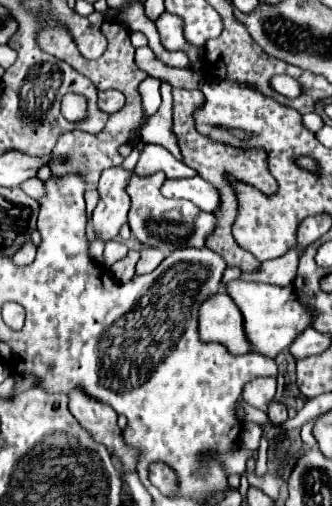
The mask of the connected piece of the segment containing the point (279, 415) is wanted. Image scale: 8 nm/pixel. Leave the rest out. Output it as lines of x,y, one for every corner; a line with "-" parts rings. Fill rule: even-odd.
276,399
268,401
266,413
268,413
268,417
270,417
272,423
282,423
282,421
286,421
286,417
288,417
288,415
286,415
286,405
280,403
280,401
276,401

